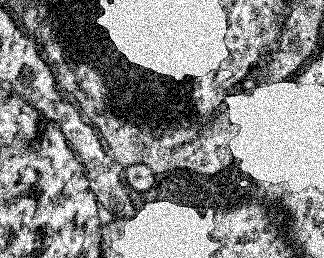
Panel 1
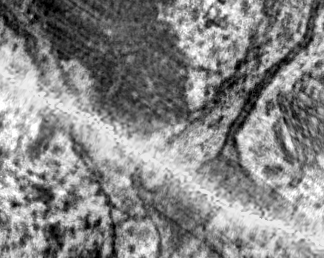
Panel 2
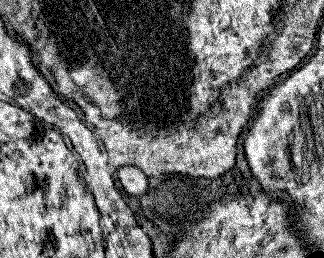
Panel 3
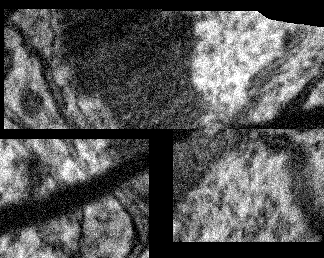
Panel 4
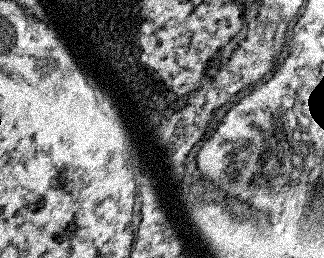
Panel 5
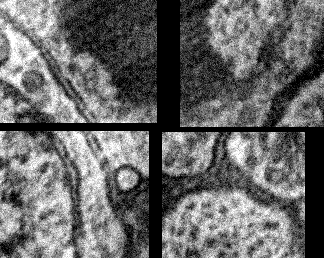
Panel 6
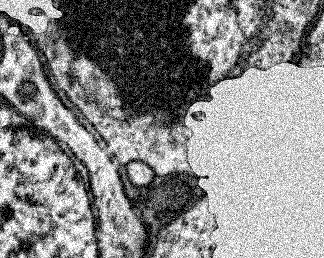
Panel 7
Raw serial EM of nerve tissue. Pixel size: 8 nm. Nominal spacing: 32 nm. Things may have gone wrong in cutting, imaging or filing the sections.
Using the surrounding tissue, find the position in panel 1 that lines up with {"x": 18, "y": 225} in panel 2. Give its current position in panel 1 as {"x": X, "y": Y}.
{"x": 5, "y": 226}

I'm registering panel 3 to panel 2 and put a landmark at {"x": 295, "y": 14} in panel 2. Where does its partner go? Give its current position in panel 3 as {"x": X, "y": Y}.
{"x": 301, "y": 30}

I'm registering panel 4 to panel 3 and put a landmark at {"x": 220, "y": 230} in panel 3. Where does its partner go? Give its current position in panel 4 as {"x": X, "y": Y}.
{"x": 222, "y": 197}

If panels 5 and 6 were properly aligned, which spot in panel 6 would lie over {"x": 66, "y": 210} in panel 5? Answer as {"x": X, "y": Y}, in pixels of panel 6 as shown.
{"x": 15, "y": 221}

